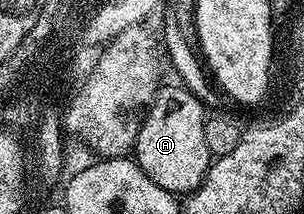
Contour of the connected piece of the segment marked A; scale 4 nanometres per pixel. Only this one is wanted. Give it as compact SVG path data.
M160 86L155 92L155 100L146 108L142 116L137 141L133 148L133 158L139 168L157 181L161 189L176 197L186 197L196 191L205 181L205 173L211 168L213 153L205 145L205 125L209 115L203 112L204 100L199 99L185 86L169 88Z

